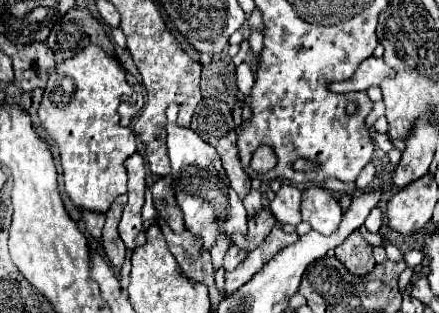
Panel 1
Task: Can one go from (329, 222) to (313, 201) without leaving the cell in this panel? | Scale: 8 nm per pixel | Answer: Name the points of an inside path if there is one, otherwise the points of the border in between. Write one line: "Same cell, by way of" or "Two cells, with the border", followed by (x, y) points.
Same cell, by way of (325, 210)

